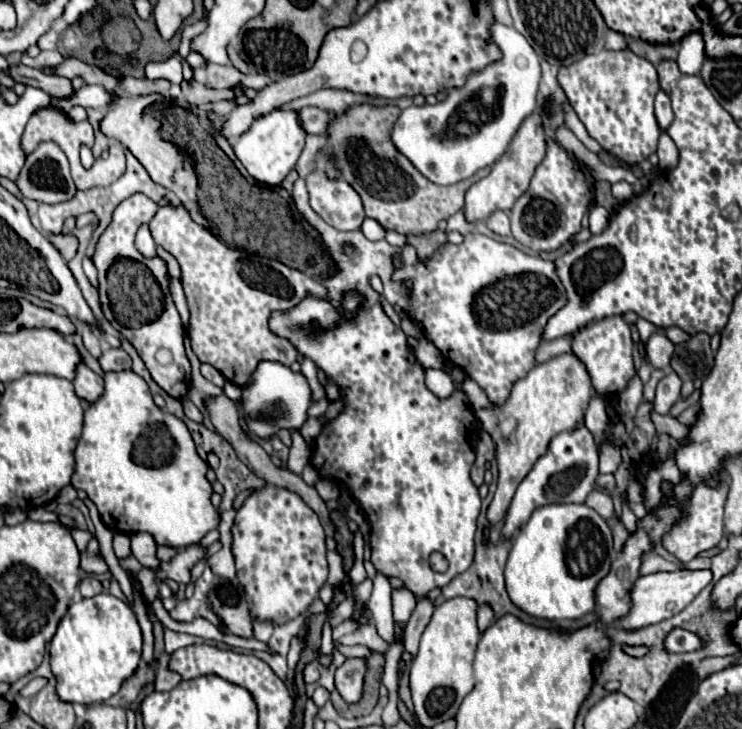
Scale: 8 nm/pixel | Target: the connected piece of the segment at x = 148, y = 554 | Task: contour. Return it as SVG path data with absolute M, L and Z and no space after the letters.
M131 534L131 554L141 562L145 568L157 568L159 560L155 558L157 544L149 534Z

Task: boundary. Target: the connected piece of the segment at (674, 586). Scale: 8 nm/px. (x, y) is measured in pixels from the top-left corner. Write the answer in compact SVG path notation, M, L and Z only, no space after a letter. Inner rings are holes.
M677 570L677 572L655 572L649 576L639 578L631 592L629 592L629 600L631 600L631 610L617 620L617 624L623 630L639 630L651 624L659 624L675 614L679 614L687 604L691 604L691 600L711 582L711 570Z

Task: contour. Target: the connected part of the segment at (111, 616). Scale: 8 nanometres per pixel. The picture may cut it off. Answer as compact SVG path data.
M101 592L93 598L81 598L79 602L73 602L65 614L65 618L59 622L59 628L51 640L51 670L57 680L57 694L65 702L77 702L83 706L89 706L93 702L105 702L113 694L119 692L121 684L131 676L139 662L141 662L141 628L137 622L135 612L119 598L111 596L109 592Z

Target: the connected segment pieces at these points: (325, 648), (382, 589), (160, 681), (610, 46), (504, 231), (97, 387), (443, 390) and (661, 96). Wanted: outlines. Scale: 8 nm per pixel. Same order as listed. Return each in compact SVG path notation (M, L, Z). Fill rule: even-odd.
M326 621L322 628L321 646L319 649L320 655L330 654L333 649L332 628L330 623Z
M383 574L373 578L373 594L367 602L377 624L377 632L383 640L393 642L393 616L391 616L391 586Z
M159 669L155 678L156 691L169 691L182 680L181 676L169 669Z
M609 30L607 36L605 36L605 48L607 48L607 50L623 50L623 48L627 48L625 36L619 34L619 32Z
M501 210L495 212L495 214L491 214L485 220L485 224L487 224L487 228L491 228L499 236L509 236L511 234L511 230L509 230L509 216L505 212L501 212Z
M83 362L75 370L73 386L75 386L77 396L85 398L87 402L95 402L103 394L103 378L95 374L91 368L87 368Z
M427 370L425 384L439 398L447 398L447 396L451 396L451 392L455 392L453 380L443 370Z
M659 90L657 96L655 96L655 116L657 116L657 122L663 130L669 128L669 124L673 122L673 108L671 108L671 98Z

